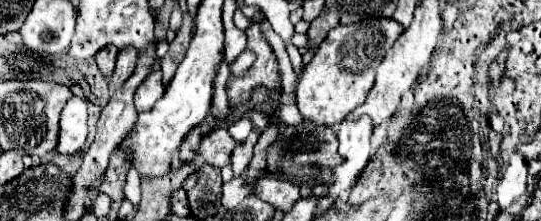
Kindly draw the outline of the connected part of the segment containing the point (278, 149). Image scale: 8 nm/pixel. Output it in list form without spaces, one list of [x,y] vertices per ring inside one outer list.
[[[299,123],[295,127],[283,127],[277,139],[267,147],[265,173],[291,181],[299,187],[315,187],[331,177],[331,169],[343,159],[337,153],[337,135],[331,127],[319,127],[313,123]]]

